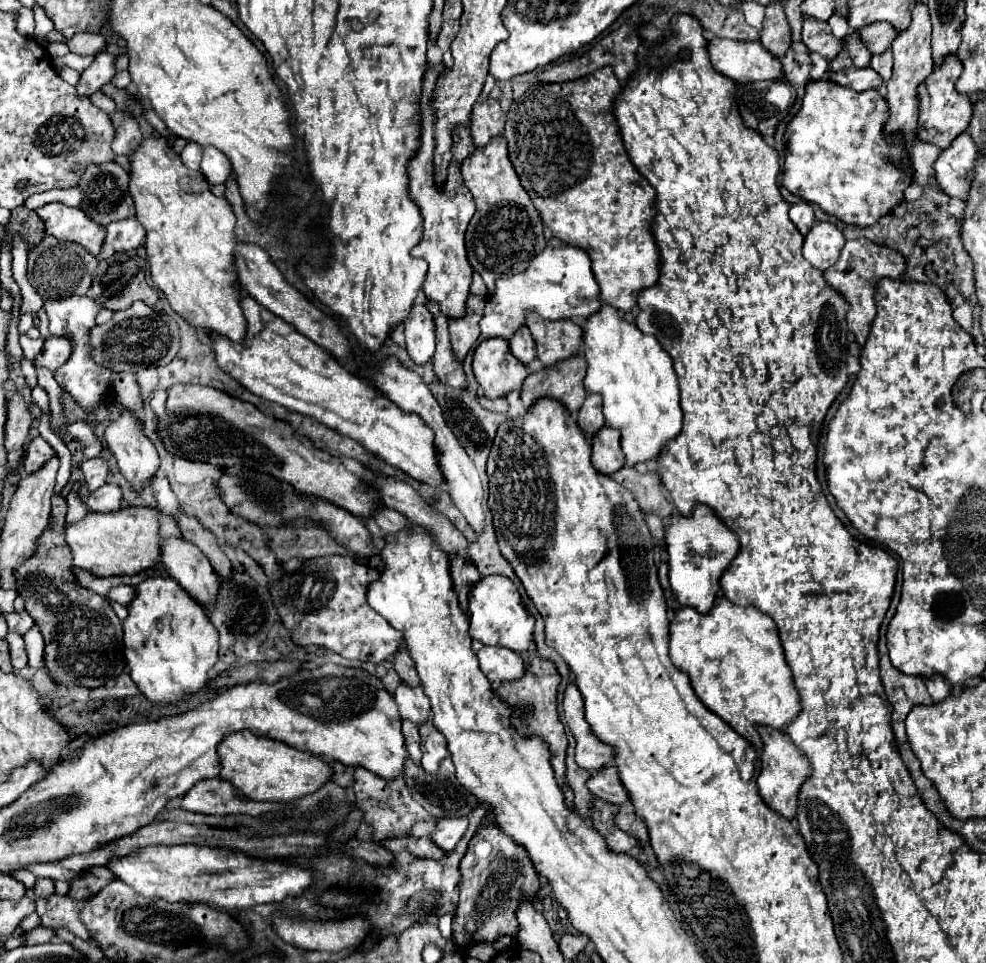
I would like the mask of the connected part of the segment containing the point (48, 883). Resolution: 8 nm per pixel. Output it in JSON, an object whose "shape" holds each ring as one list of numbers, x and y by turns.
{"shape":[[38,878,36,886,34,886,34,892,42,898,48,898,48,896,54,894,54,882,50,878]]}

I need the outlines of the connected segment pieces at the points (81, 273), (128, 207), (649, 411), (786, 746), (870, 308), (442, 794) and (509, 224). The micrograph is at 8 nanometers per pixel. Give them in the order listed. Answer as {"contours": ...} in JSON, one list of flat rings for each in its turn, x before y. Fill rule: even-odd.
{"contours":[[[46,234,42,238,42,242,38,242,28,252,30,282,38,290,38,294,46,300,60,300,60,298,68,298,68,296,86,296,90,290,90,284,92,284,96,264,98,264,98,258,92,256,84,246,58,240,50,234]],[[110,162,108,166,88,166,88,170,82,174,82,180,78,184,84,192,80,208,100,226,106,226,114,220,124,220,124,218,136,216,134,200,128,190,128,182,130,182,130,174,116,162]],[[602,304,600,312,584,324,584,354,588,360,584,386,588,392,602,394,606,424,622,432,620,446,626,464,636,466,658,458,666,442,682,430,680,390,670,356,658,340,642,334,636,324,620,318,618,310,608,304]],[[758,726,758,734,762,736,764,742,764,750,760,754,762,760,762,772,758,776,758,788,762,794,762,800,770,806,770,810,782,814,784,818,792,820,798,812,798,792,802,782,806,782,806,778,810,776,810,762,808,758,790,742,790,738,786,734,782,734,780,730,768,728,768,726]],[[858,238,858,240,848,240,842,248,840,260,824,272,824,278,830,286,834,286,840,294,844,294,844,298,848,300,848,328,850,332,856,336,856,342,860,346,866,344,866,338,870,334,870,326,872,320,876,316,876,302,874,302,874,292,876,292,876,284,880,278,892,278,892,280,902,280,906,272,906,258,898,252,892,250,888,246,880,246,874,244,868,238]],[[446,756,442,762,440,762,440,768,436,774,428,774,420,764,412,762,410,758,406,760,406,766,404,766,404,780,406,780,406,786,412,794,412,798,416,802,422,802,422,806,426,806,426,810,436,818,450,818,450,816,462,816,462,808,476,808,478,806,478,800,468,792,464,790,458,780,456,780,456,774,454,774,454,766,452,766,452,760]],[[502,136,490,142,486,150,476,148,476,154,466,158,466,164,462,164,462,178,478,206,466,230,468,262,484,278,488,294,494,294,494,282,498,278,524,272,532,258,544,250,546,240,542,232,542,220,528,192,520,184]]]}

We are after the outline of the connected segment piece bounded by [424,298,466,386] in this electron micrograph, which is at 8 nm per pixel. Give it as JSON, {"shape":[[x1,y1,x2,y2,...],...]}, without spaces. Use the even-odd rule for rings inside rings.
{"shape":[[424,298,426,308,432,312,436,322,436,352,434,352,434,372,440,382,446,382,450,386,466,386,466,376,462,370,462,362,452,350,450,338,448,338,448,318,438,310,434,302]]}

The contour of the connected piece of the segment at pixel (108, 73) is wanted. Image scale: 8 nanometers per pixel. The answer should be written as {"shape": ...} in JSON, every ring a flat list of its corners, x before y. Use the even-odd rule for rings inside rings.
{"shape":[[96,54,94,62,82,72,82,78,76,86,78,94,90,96,108,84,116,74,116,54]]}

